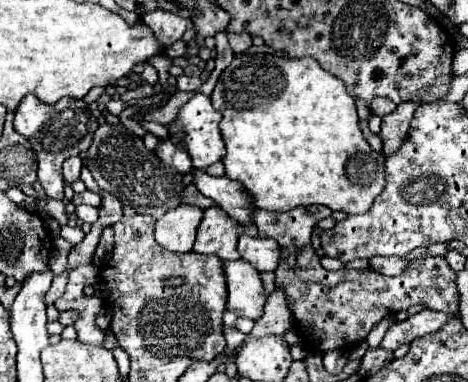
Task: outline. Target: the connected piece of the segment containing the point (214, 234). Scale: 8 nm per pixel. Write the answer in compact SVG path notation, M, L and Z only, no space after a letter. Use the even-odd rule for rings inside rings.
M211 207L205 211L205 217L197 229L197 239L193 251L217 255L223 261L239 259L237 239L245 233L245 227L233 221L223 209Z

